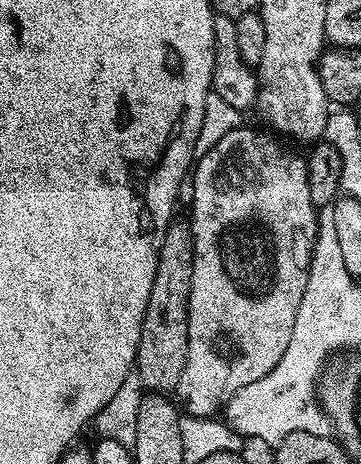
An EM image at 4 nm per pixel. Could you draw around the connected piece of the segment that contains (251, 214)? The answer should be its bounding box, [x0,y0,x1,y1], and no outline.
[177,127,319,417]

